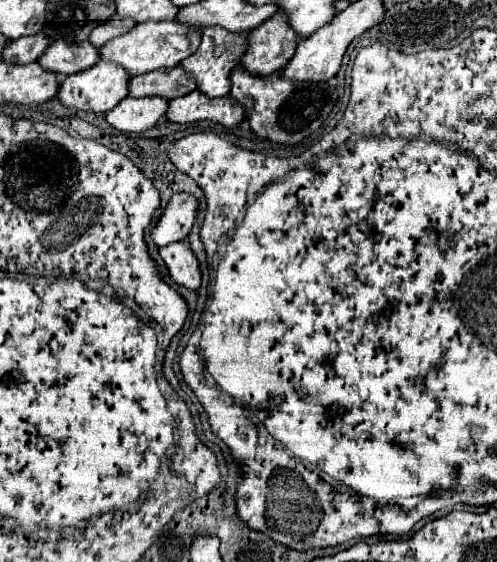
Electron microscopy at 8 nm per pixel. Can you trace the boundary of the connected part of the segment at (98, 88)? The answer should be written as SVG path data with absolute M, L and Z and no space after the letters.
M100 60L96 66L70 74L58 92L58 100L64 106L76 108L76 110L84 110L84 112L108 112L110 108L114 108L120 100L124 100L128 96L128 82L130 82L130 74L118 66L116 62L104 62Z

